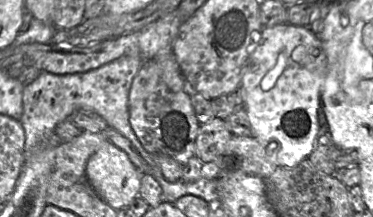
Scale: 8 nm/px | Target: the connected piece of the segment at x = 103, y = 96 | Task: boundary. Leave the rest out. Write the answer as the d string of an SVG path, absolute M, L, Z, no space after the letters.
M124 55L116 60L102 65L101 67L87 72L64 75L41 72L37 79L35 79L32 83L26 85L23 89L23 113L19 121L25 133L24 152L26 155L26 161L27 158L31 154L36 152L41 146L48 145L55 141L54 130L60 122L68 119L74 111L80 108L84 108L94 111L98 115L103 117L109 127L114 128L126 139L128 139L131 145L134 144L141 157L149 166L157 166L154 163L153 158L154 156L160 155L152 155L143 148L142 144L135 135L129 121L129 91L132 81L144 61L145 60L143 60L139 55Z

